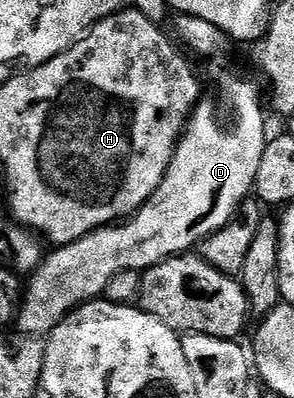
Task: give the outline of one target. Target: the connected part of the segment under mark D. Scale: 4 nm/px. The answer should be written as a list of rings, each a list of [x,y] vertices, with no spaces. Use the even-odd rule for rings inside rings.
[[[218,72],[214,76],[214,88],[218,91],[218,100],[213,100],[212,97],[203,95],[198,103],[194,106],[194,111],[190,113],[189,120],[186,121],[186,126],[182,130],[182,136],[178,140],[177,146],[174,147],[174,153],[170,158],[170,165],[168,166],[164,178],[160,182],[160,186],[156,186],[156,190],[149,198],[142,203],[138,211],[133,216],[121,221],[115,222],[104,228],[97,228],[94,232],[89,232],[84,238],[80,238],[71,244],[64,244],[53,249],[54,253],[47,255],[39,264],[35,272],[29,273],[28,283],[25,285],[22,302],[18,305],[18,315],[16,317],[17,331],[28,334],[29,336],[36,336],[45,338],[54,331],[54,327],[58,325],[68,313],[74,311],[75,308],[80,307],[81,304],[89,304],[92,300],[97,300],[105,293],[108,282],[112,282],[112,278],[116,274],[120,274],[124,270],[132,270],[133,272],[143,273],[147,268],[151,268],[154,264],[159,264],[162,260],[167,260],[169,256],[180,256],[191,251],[193,246],[201,245],[202,241],[220,230],[227,222],[234,219],[235,212],[238,211],[240,205],[254,192],[254,179],[256,178],[256,170],[260,170],[260,154],[264,154],[264,146],[268,139],[266,133],[266,116],[262,113],[262,100],[264,104],[264,96],[258,93],[258,88],[250,80],[245,80],[242,76],[237,76],[234,72]],[[230,108],[230,128],[225,128],[221,124],[222,112],[228,111]]]

